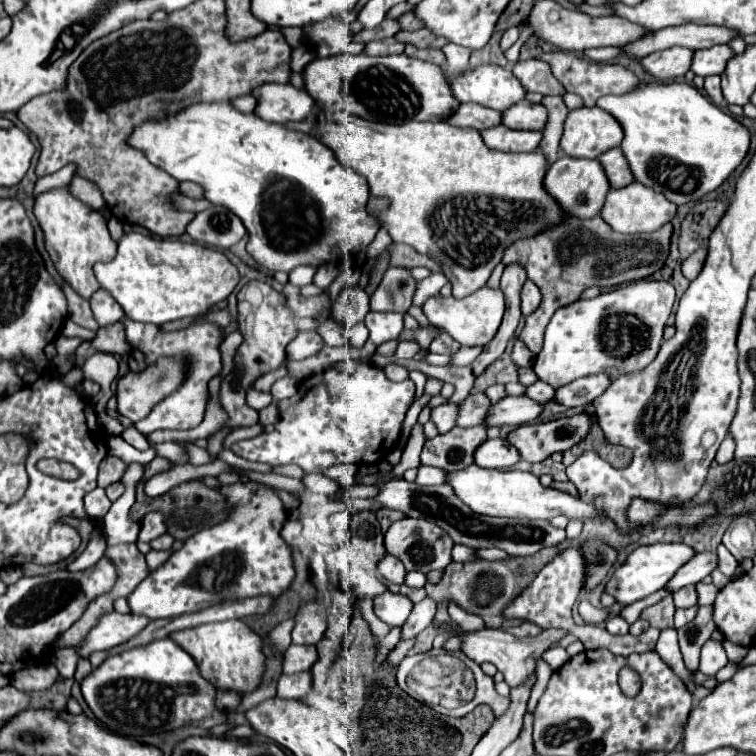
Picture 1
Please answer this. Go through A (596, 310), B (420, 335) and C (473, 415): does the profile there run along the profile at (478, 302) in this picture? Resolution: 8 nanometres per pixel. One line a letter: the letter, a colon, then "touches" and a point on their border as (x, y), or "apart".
A: apart
B: touches (437, 326)
C: apart

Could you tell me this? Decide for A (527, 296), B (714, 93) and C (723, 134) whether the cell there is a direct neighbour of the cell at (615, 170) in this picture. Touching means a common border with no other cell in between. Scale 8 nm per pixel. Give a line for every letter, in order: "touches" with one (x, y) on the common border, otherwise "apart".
A: apart
B: apart
C: touches (627, 163)

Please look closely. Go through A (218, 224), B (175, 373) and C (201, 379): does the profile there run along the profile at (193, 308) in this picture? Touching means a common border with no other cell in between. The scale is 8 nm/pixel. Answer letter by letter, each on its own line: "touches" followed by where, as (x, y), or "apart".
A: touches (207, 245)
B: apart
C: touches (142, 322)

